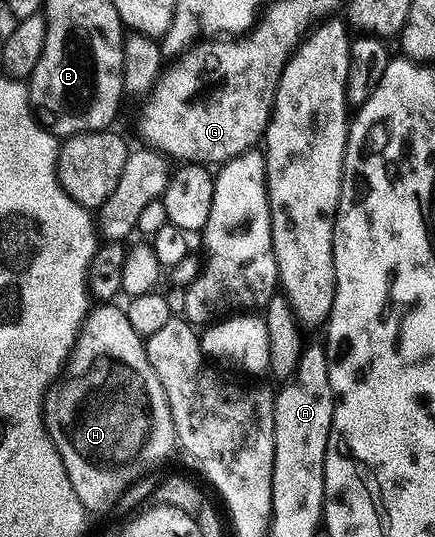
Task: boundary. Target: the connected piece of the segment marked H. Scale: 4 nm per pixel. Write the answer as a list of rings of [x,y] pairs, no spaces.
[[[103,302],[95,306],[99,308],[92,307],[88,311],[87,318],[83,321],[79,339],[75,341],[75,348],[68,356],[59,379],[48,388],[47,397],[43,399],[43,421],[47,427],[49,438],[53,442],[53,446],[57,446],[57,450],[65,462],[65,470],[69,474],[69,482],[73,482],[73,490],[77,494],[77,498],[82,502],[84,509],[91,514],[109,511],[126,494],[127,488],[133,487],[138,480],[145,479],[150,472],[157,471],[170,458],[171,451],[176,451],[177,448],[175,427],[169,410],[169,402],[165,398],[161,378],[157,378],[157,374],[147,357],[144,337],[139,336],[137,331],[133,330],[133,326],[129,324],[126,311],[122,307],[114,308],[115,306],[114,303]]]

